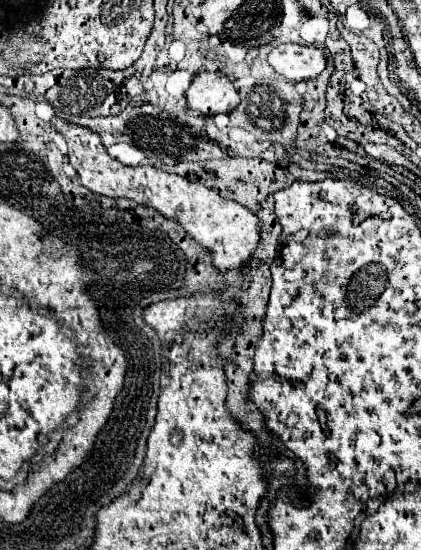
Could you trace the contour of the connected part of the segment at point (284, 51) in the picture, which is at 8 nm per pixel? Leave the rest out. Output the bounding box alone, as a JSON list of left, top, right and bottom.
[269,43,325,81]

